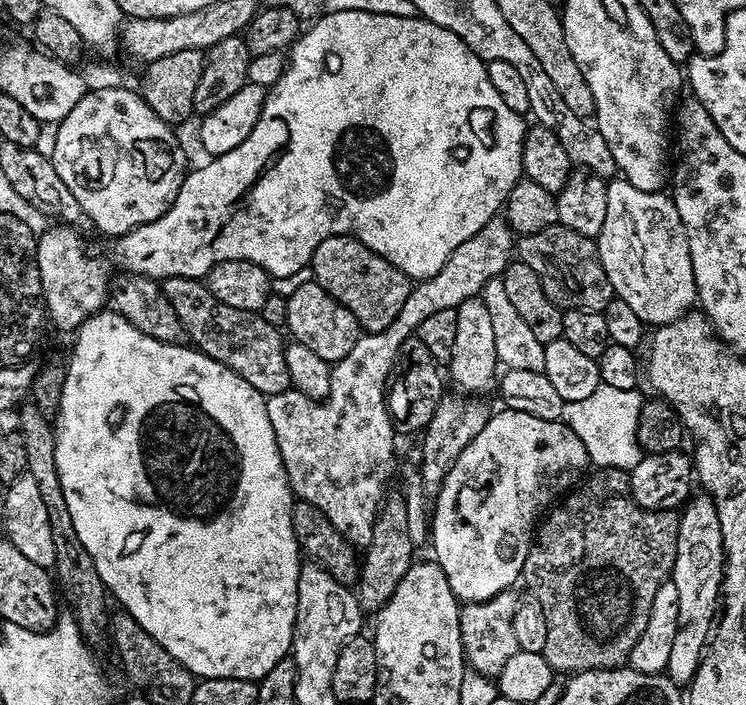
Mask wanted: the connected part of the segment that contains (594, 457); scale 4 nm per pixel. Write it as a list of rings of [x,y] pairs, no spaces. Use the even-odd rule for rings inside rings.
[[[600,384],[582,402],[567,402],[564,406],[563,423],[574,434],[578,434],[580,444],[586,446],[589,461],[597,469],[622,468],[631,470],[642,459],[640,443],[636,437],[638,414],[645,402],[645,397],[637,390],[617,390],[615,386]]]

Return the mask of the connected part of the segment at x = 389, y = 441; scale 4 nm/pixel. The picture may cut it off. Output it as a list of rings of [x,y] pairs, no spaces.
[[[497,218],[480,224],[478,234],[474,234],[474,238],[466,238],[466,242],[462,242],[462,246],[458,246],[458,250],[454,250],[454,254],[446,258],[446,266],[442,266],[438,274],[419,281],[413,287],[410,298],[406,298],[402,310],[398,310],[398,318],[390,322],[384,332],[361,335],[354,350],[350,350],[346,358],[331,365],[330,386],[323,402],[311,400],[306,394],[295,390],[267,397],[270,426],[274,426],[274,438],[278,442],[293,497],[318,506],[318,510],[322,510],[322,514],[326,514],[333,526],[357,549],[364,550],[370,542],[374,522],[386,496],[384,487],[387,486],[388,475],[392,472],[392,451],[396,448],[397,433],[394,431],[394,421],[388,414],[386,389],[398,354],[402,350],[402,342],[406,342],[422,326],[422,322],[430,318],[430,314],[438,314],[438,310],[457,309],[462,302],[477,299],[483,293],[486,282],[497,279],[508,267],[513,256],[514,233],[508,227],[507,220]]]

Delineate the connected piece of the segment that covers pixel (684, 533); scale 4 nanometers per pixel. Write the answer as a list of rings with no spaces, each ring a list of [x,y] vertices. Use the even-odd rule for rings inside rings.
[[[693,495],[679,513],[678,550],[670,577],[678,589],[678,622],[674,630],[674,643],[670,646],[666,675],[678,686],[691,685],[700,666],[706,645],[714,632],[724,579],[724,543],[718,510],[711,496],[699,495]]]

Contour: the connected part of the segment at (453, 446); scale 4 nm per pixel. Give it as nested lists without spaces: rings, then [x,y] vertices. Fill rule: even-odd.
[[[445,394],[438,402],[438,410],[434,410],[434,418],[430,418],[428,427],[423,429],[424,441],[420,444],[420,474],[418,480],[424,484],[428,498],[435,498],[440,493],[440,484],[446,478],[450,466],[458,462],[458,454],[482,434],[486,422],[492,417],[493,409],[488,408],[484,398],[473,398],[468,394]]]

